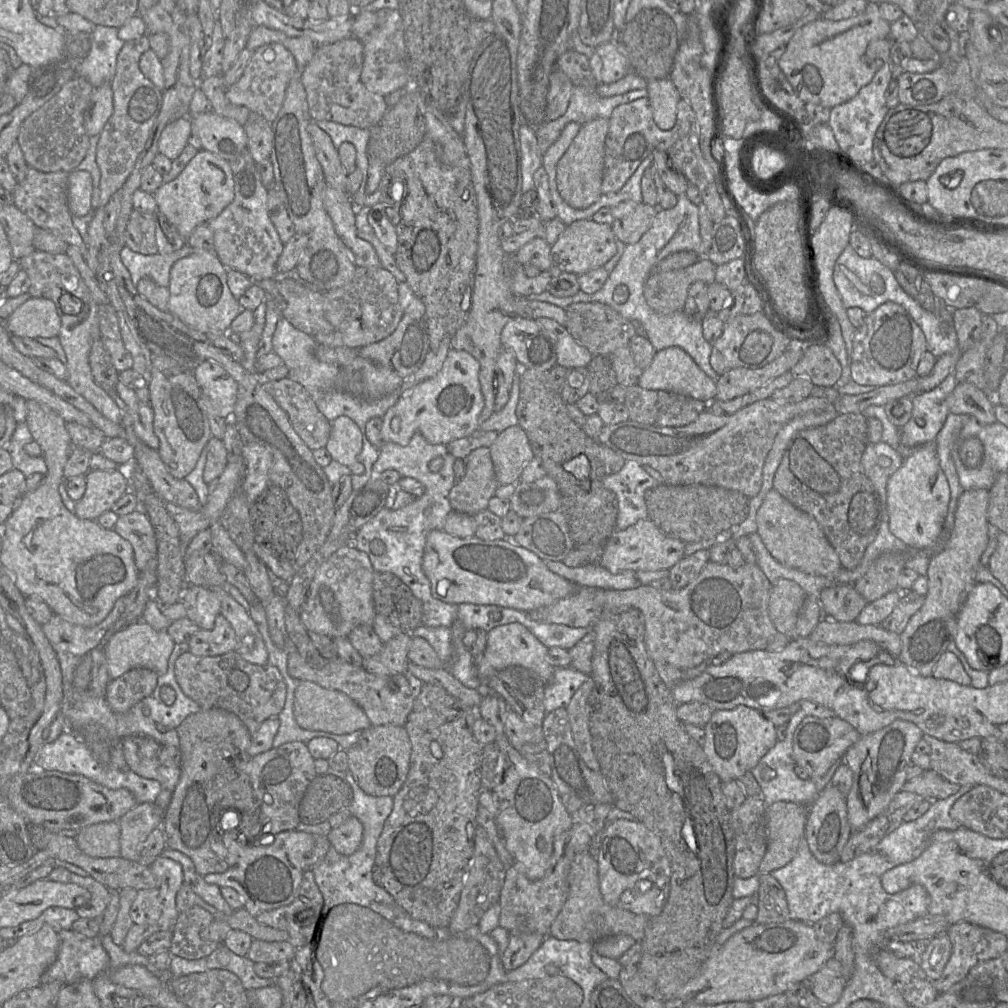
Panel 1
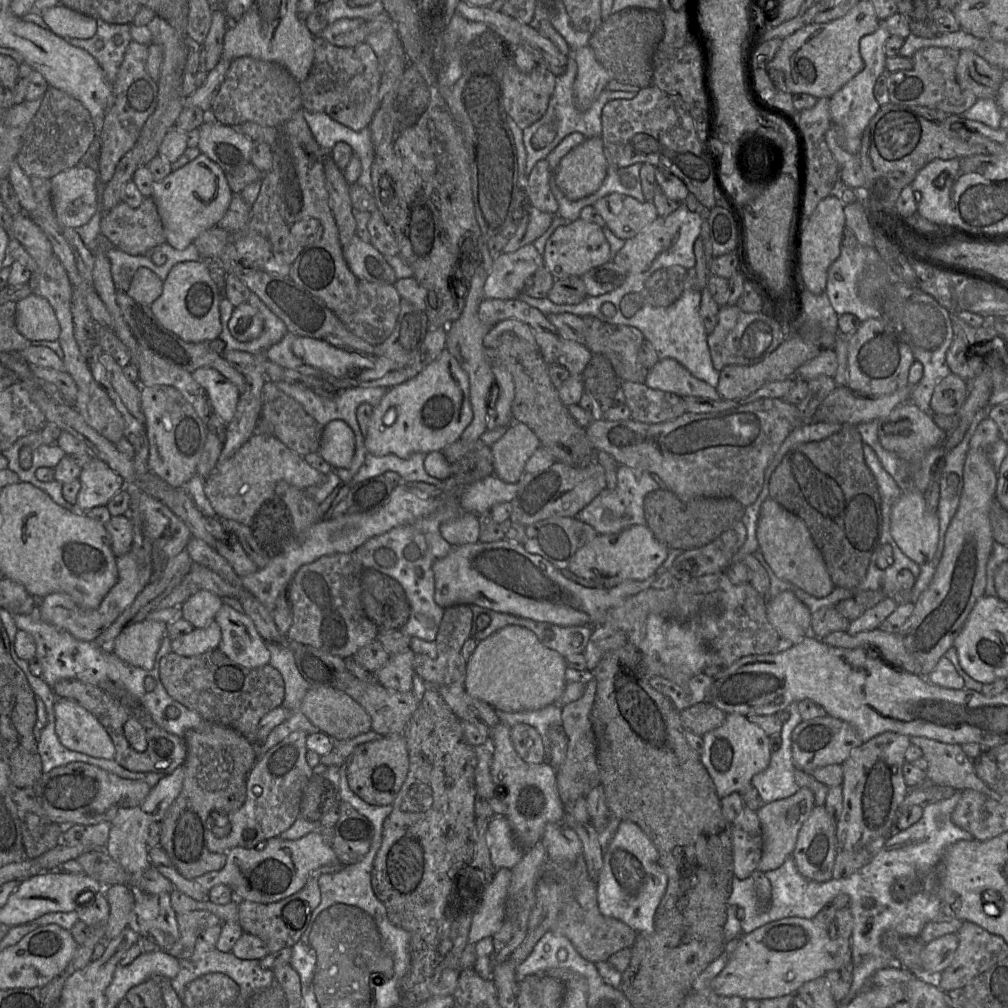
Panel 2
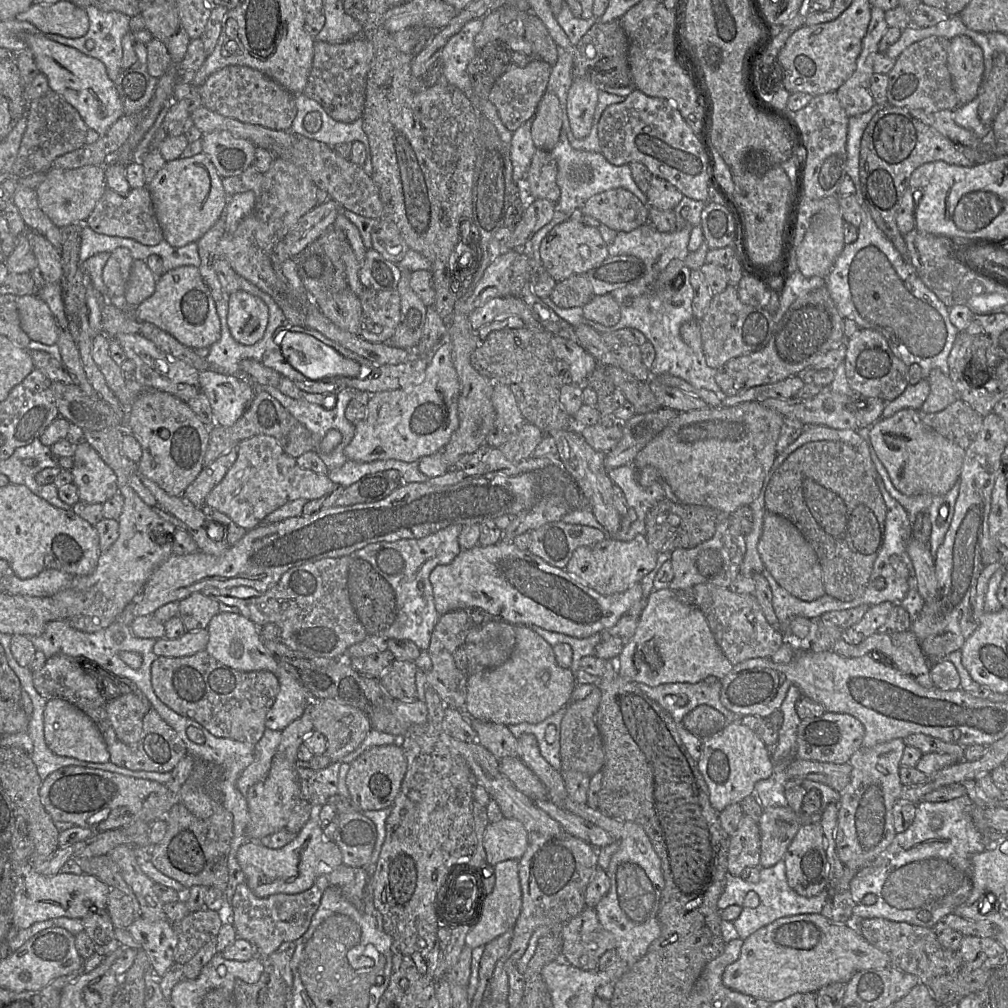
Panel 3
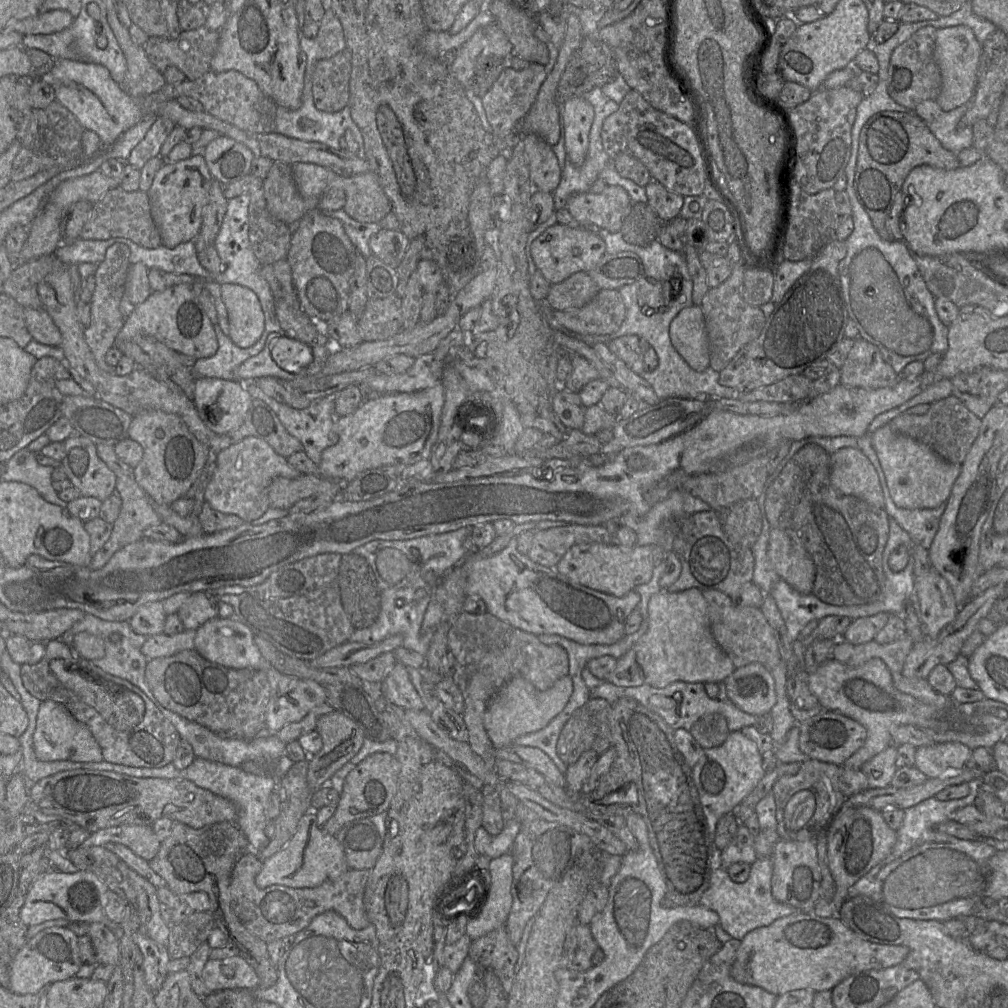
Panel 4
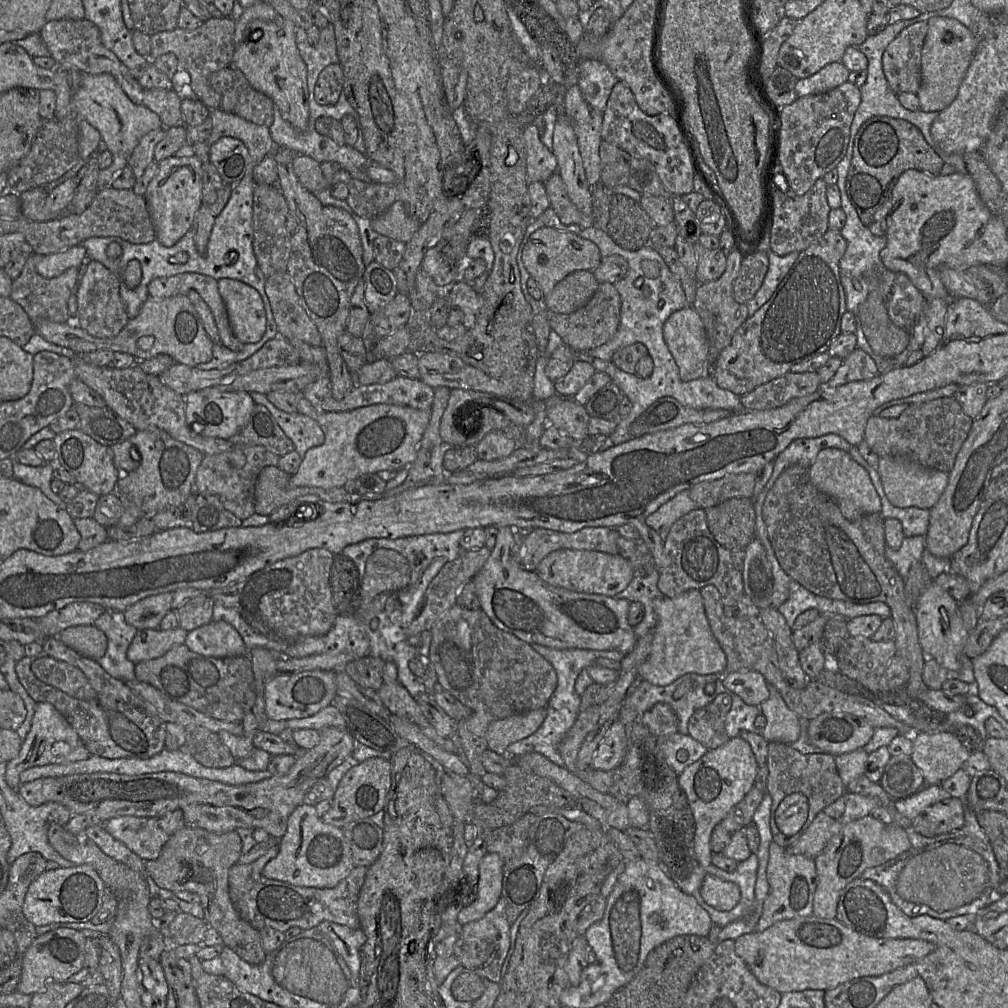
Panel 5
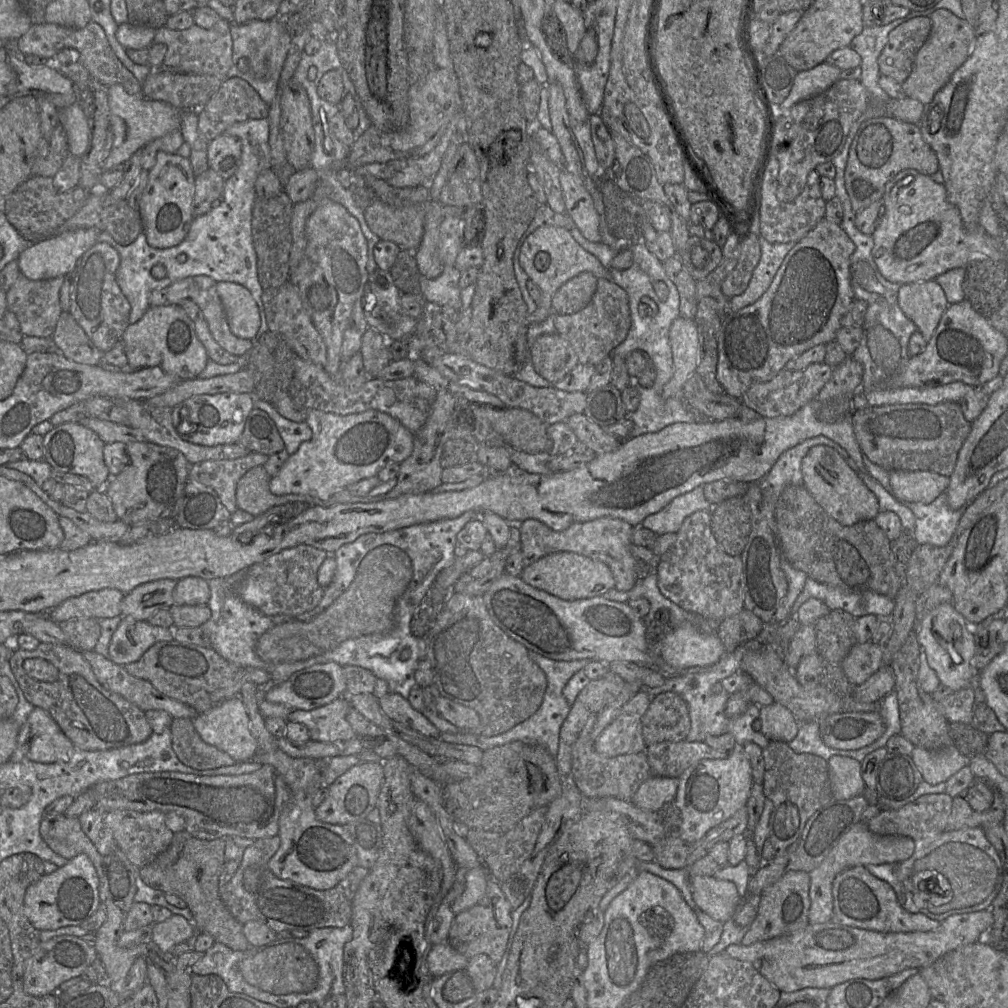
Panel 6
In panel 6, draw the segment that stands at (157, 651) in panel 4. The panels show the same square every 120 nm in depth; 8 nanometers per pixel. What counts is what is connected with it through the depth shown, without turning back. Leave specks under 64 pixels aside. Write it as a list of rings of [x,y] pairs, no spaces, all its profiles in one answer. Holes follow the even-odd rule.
[[[122,616],[111,637],[107,658],[124,667],[139,660],[155,643],[173,640],[173,630],[174,627],[153,626],[147,621]]]

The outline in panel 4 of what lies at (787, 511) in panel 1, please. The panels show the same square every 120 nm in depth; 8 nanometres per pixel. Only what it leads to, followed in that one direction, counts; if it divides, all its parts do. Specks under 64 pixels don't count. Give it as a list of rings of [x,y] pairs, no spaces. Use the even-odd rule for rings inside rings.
[[[771,528],[767,556],[778,577],[801,594],[811,594],[815,579],[815,565],[797,538]]]

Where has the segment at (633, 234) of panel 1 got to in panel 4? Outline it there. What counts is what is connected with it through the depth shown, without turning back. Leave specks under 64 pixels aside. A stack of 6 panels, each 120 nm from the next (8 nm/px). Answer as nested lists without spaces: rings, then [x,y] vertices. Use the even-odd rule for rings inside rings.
[[[608,186],[600,193],[572,195],[565,205],[578,223],[594,224],[611,233],[620,231],[632,200],[621,186]]]

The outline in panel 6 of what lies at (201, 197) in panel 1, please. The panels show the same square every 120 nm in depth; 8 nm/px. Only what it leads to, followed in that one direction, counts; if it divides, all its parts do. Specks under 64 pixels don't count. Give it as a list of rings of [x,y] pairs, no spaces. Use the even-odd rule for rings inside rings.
[[[157,153],[156,163],[148,171],[148,182],[138,205],[143,234],[151,247],[170,248],[178,245],[186,236],[194,218],[195,177],[189,158]]]

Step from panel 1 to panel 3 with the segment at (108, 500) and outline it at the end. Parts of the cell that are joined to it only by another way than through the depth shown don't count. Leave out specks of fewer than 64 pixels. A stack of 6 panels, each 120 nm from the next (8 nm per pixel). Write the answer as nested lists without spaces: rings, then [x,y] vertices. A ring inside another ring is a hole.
[[[85,440],[76,444],[73,461],[71,474],[79,501],[103,504],[119,492],[115,472]]]

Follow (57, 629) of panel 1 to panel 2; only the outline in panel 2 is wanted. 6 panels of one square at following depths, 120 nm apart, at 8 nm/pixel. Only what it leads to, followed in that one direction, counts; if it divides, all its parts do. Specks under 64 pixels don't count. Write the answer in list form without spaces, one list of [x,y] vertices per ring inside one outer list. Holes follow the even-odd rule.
[[[128,552],[116,557],[116,565],[118,580],[97,608],[83,609],[67,594],[54,592],[39,600],[39,616],[41,619],[57,628],[69,632],[78,640],[95,641],[95,639],[131,605],[137,595],[146,586],[143,585],[139,579],[138,566],[132,553]]]

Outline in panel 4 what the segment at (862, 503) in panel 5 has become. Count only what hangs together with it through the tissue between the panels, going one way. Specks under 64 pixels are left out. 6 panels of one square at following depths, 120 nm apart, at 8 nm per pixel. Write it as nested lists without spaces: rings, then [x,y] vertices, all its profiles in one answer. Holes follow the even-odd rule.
[[[858,448],[839,449],[831,458],[831,484],[844,495],[855,496],[884,509],[883,492],[878,474],[865,454]]]

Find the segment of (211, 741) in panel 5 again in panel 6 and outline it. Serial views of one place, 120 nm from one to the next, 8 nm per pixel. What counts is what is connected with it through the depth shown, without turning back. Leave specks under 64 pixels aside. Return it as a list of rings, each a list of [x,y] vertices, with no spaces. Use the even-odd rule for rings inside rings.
[[[173,718],[169,732],[174,753],[188,767],[209,770],[237,763],[225,752],[205,743],[190,719]]]

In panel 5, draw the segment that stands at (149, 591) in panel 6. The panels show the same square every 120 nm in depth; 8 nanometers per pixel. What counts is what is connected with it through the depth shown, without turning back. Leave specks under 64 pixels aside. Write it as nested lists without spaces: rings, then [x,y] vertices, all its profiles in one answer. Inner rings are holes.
[[[173,592],[148,596],[139,600],[125,611],[125,621],[137,630],[157,629],[163,617],[171,611]]]

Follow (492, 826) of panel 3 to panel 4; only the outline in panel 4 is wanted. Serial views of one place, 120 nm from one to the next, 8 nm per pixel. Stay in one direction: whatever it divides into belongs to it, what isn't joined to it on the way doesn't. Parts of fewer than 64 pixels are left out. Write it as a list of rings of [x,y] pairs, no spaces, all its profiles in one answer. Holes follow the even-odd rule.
[[[506,816],[502,830],[496,835],[491,835],[480,827],[474,837],[474,846],[478,854],[492,859],[510,853],[521,825],[514,816]]]

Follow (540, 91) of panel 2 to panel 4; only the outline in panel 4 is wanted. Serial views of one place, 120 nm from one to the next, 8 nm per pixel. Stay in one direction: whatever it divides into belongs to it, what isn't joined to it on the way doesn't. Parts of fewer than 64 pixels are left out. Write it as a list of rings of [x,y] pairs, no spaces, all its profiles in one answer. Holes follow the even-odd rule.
[[[534,62],[522,70],[515,70],[513,68],[505,68],[503,70],[489,91],[482,97],[482,104],[486,112],[487,120],[492,128],[492,135],[508,134],[525,118],[546,79],[547,73],[545,66]]]

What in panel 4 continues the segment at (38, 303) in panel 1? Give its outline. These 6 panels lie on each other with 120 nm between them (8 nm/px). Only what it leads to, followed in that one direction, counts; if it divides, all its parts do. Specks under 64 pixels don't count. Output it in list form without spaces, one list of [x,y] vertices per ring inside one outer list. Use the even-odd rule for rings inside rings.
[[[24,309],[26,327],[32,338],[44,345],[58,347],[62,343],[60,330],[44,309]]]

